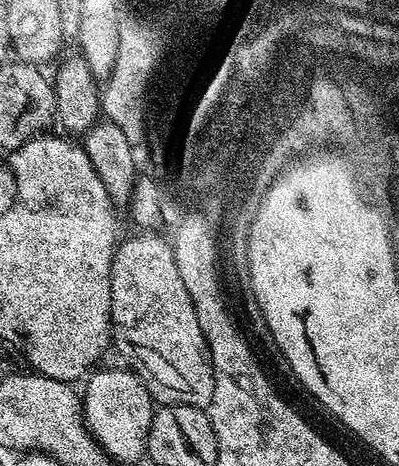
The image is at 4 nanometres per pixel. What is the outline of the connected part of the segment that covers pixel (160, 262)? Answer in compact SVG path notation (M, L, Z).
M141 230L136 234L138 236L129 236L126 240L124 237L113 253L113 269L109 275L113 319L112 343L129 359L128 367L145 384L158 405L186 404L189 407L208 409L211 394L215 390L213 363L207 338L203 338L199 318L195 318L191 294L187 294L187 286L183 286L183 278L179 278L179 266L175 266L173 245L165 236L166 241L163 237L156 236L158 233L153 230Z

